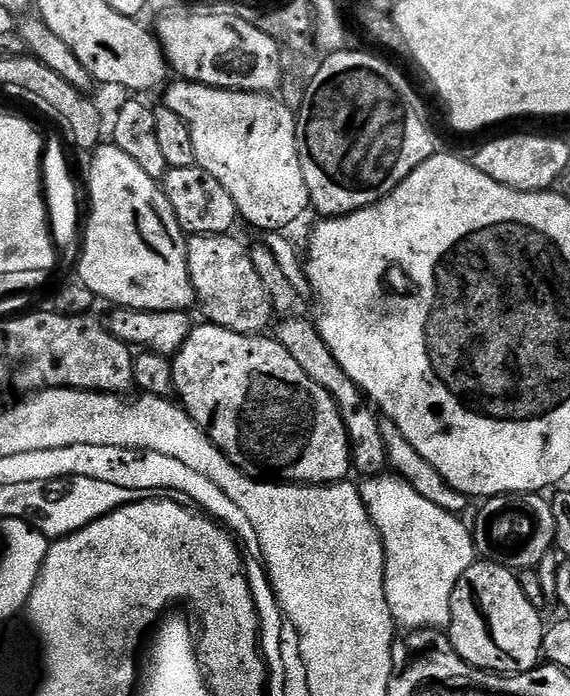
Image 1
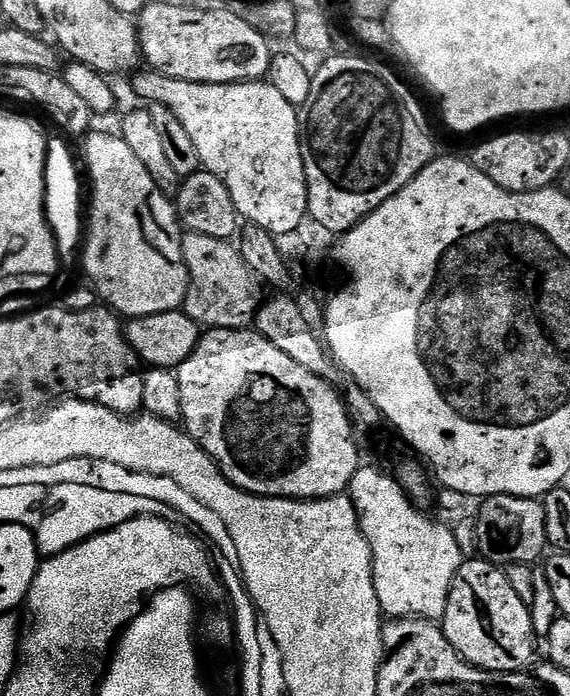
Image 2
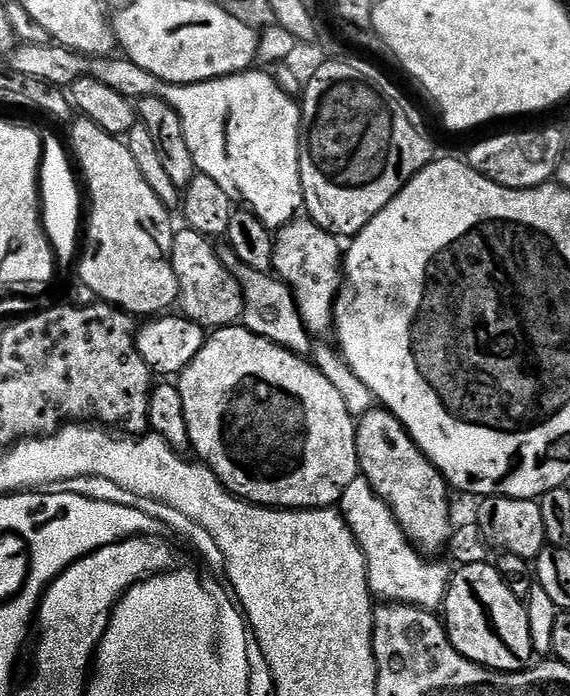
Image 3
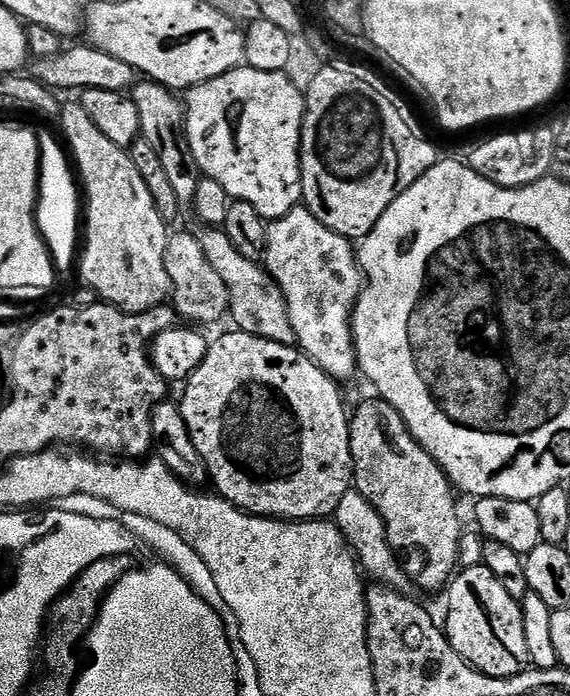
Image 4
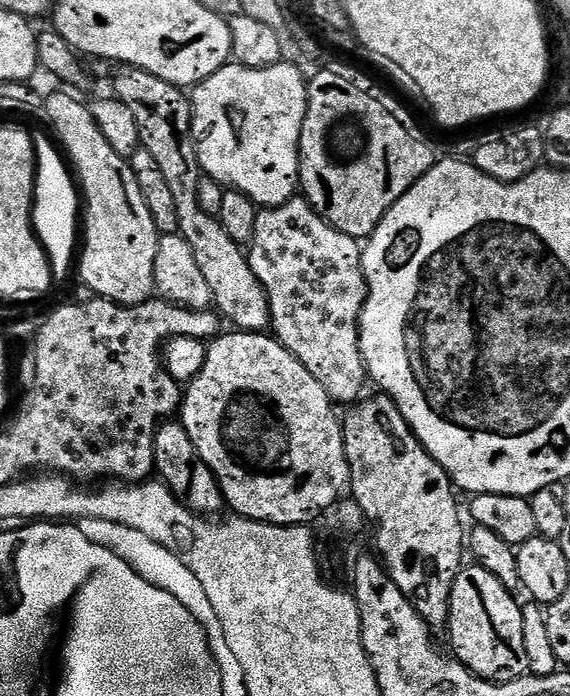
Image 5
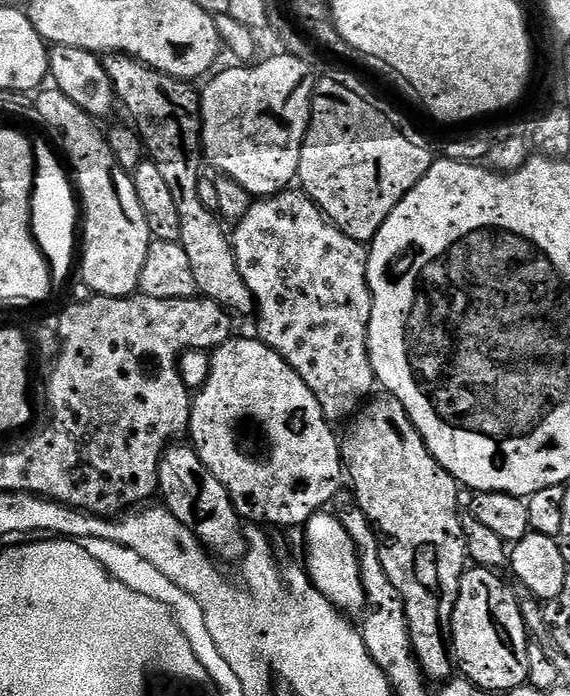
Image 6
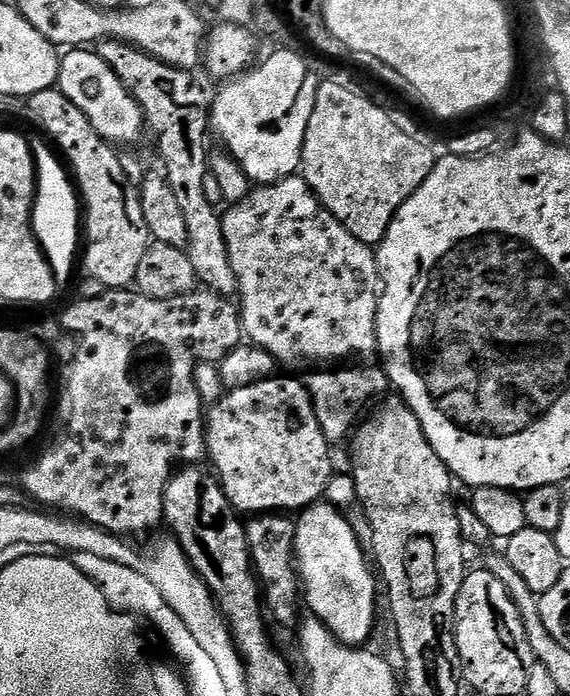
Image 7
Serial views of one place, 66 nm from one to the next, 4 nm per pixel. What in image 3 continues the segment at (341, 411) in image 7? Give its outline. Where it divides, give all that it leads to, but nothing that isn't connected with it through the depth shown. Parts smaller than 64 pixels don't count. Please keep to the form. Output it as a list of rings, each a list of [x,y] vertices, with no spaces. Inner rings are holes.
[[[297,218],[274,236],[272,267],[275,275],[291,288],[304,327],[309,333],[333,327],[336,301],[342,291],[342,244],[335,236],[319,228],[313,220]]]

